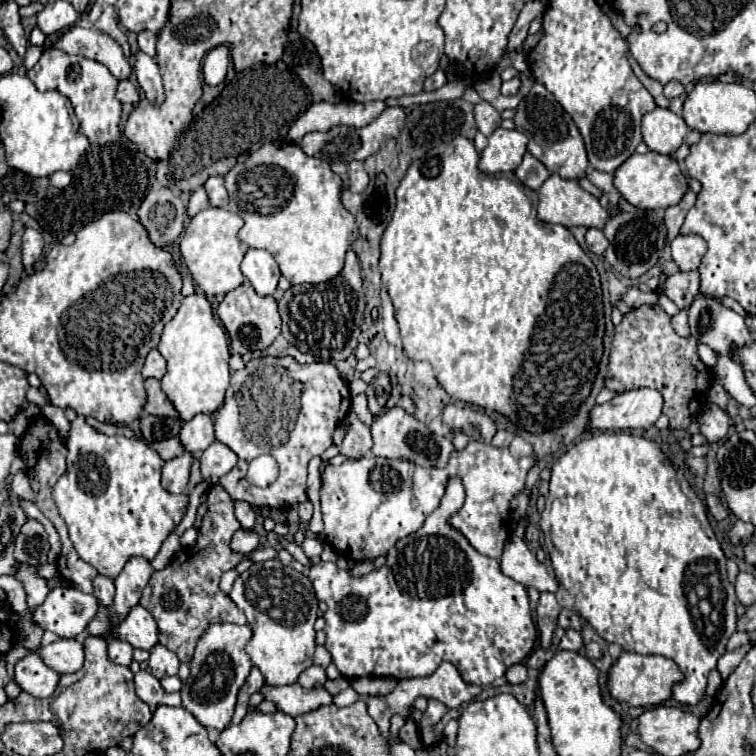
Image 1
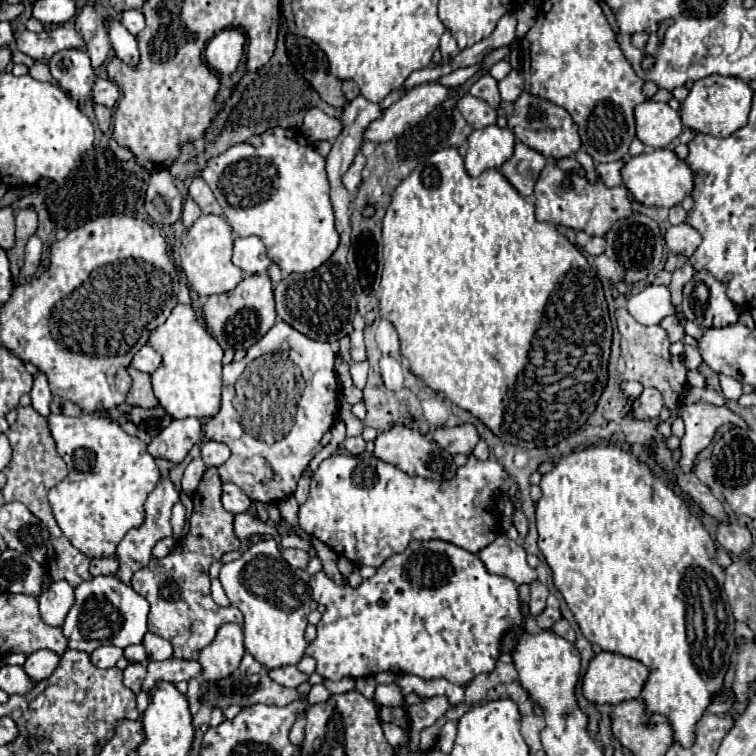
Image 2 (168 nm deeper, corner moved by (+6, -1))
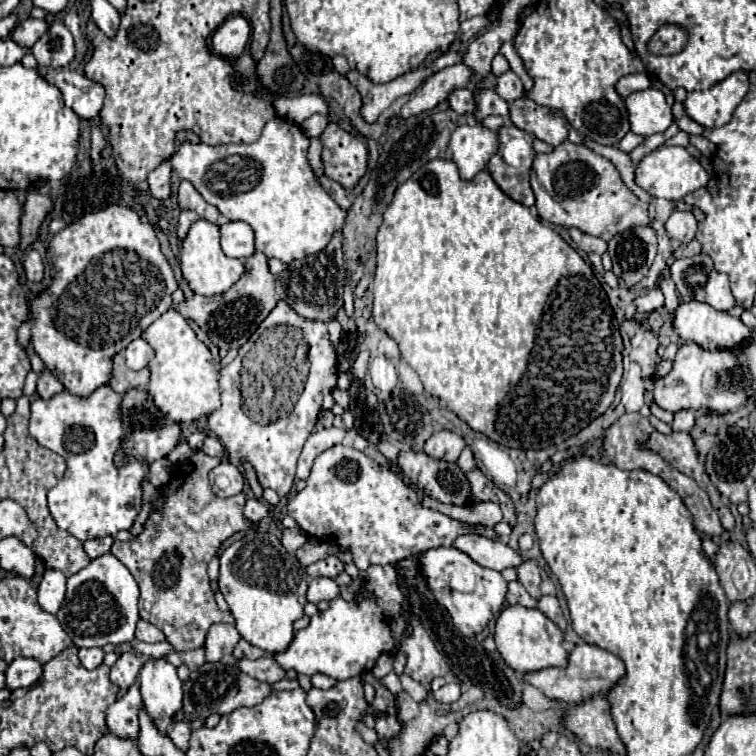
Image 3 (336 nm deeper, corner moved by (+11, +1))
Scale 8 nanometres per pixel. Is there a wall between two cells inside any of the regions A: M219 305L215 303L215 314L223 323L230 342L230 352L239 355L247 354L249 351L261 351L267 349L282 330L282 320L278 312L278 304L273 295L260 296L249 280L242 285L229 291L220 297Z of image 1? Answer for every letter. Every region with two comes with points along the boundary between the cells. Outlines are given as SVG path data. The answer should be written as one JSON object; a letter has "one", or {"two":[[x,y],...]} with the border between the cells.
{"A":"one"}

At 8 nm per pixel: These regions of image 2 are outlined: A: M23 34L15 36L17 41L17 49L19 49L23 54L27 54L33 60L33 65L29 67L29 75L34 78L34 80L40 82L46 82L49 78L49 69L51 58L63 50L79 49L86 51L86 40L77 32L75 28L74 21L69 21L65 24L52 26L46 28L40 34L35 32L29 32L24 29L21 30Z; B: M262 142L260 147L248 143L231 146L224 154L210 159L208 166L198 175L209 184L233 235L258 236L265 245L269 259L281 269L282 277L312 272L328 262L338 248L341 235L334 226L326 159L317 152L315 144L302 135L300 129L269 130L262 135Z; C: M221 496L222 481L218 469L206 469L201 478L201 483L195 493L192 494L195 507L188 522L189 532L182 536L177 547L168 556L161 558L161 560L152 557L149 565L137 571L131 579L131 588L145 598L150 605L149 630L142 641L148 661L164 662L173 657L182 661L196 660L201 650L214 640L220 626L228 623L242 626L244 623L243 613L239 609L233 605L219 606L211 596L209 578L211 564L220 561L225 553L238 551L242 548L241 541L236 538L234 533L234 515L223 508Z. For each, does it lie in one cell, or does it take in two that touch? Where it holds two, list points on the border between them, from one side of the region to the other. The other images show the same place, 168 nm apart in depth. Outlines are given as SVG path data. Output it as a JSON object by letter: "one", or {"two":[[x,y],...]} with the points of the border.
{"A":"one","B":"one","C":{"two":[[148,631],[150,630],[156,635],[163,637],[170,644],[174,656]]}}

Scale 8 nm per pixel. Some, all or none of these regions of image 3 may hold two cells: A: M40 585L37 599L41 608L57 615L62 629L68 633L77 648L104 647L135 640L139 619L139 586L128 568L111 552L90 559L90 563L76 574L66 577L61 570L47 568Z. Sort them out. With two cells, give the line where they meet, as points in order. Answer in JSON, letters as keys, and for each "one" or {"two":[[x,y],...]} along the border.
{"A":{"two":[[67,577],[66,591],[57,609],[57,614]]}}

